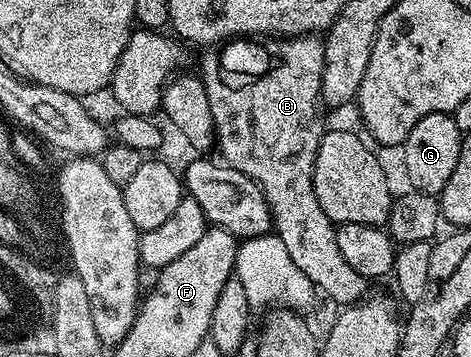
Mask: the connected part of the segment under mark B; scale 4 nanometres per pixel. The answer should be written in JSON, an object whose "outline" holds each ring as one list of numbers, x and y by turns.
{"outline":[[302,34,299,38,274,38,273,40,230,40,219,49,223,50,218,55,210,54,203,60,200,77,208,92,208,108,212,108,216,150,222,153,221,161,227,166,236,168,236,172,244,172,244,176,248,176,258,184,258,187,262,189,263,196,266,197,266,202,270,205,273,233,277,234,280,240,284,240,284,248,288,248,288,256,292,256,296,268,300,268,300,272,304,272,304,276,308,276,311,284,321,293,323,290,332,301,339,302,339,307,345,308,355,302,362,301,367,293,368,280,364,276,360,276,360,272,356,272,354,268,349,267,344,261,344,256,340,256,340,252,336,248,335,223,331,222,328,216,324,216,324,208,320,208,320,200,316,200,316,192,314,191,314,161,324,133,322,114,318,111,322,93,322,69,324,68,324,48,322,44,323,39,313,34]]}

